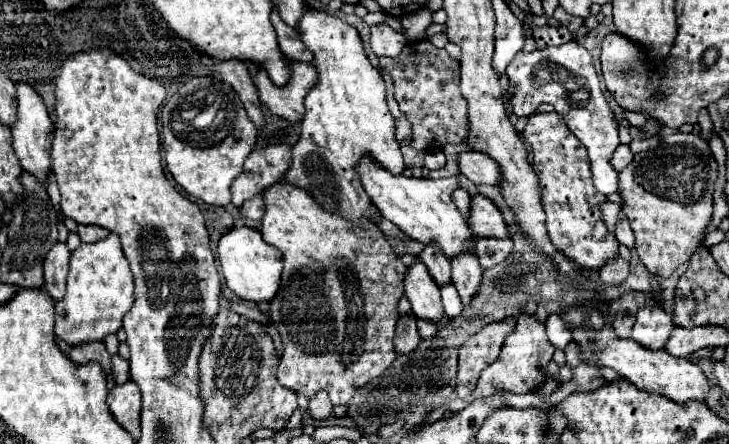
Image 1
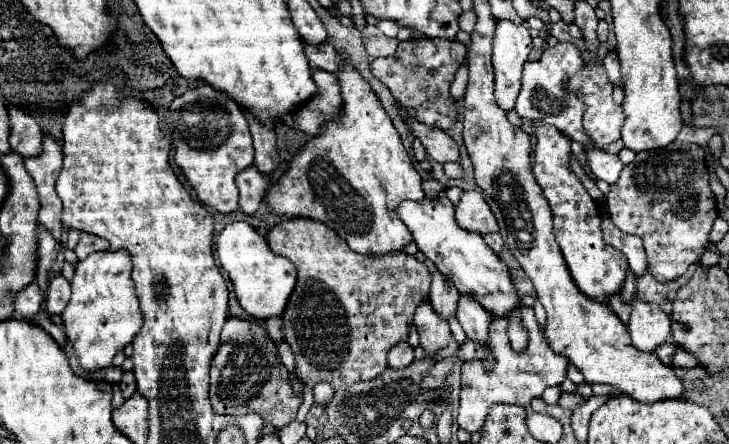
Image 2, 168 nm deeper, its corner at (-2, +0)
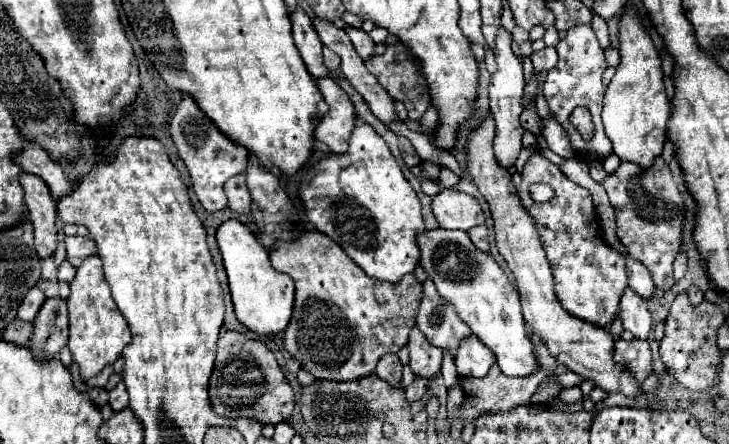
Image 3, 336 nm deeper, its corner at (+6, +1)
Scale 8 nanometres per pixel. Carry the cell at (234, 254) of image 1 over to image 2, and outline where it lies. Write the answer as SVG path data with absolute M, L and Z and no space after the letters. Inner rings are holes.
M244 221L226 225L216 239L216 253L220 265L232 279L240 307L250 317L270 319L284 313L284 305L288 303L288 297L292 295L292 289L296 285L296 267L286 257L270 253L266 239L258 235L252 225Z

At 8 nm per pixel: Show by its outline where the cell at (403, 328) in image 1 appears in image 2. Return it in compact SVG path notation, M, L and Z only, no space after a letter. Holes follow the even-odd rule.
M398 343L388 353L388 367L392 369L404 369L414 361L414 349L408 343Z

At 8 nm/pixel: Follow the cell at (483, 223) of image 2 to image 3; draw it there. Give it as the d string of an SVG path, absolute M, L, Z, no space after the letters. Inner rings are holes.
M446 188L438 196L434 196L432 210L440 228L470 230L478 224L484 224L484 212L478 200L458 190Z

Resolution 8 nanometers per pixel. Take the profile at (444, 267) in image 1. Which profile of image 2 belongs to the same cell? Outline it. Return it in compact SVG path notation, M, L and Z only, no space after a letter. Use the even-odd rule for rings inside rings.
M428 263L430 273L432 273L432 289L430 289L430 305L436 311L436 315L440 315L440 319L448 321L450 317L456 317L456 309L458 309L458 291L452 289L450 281L446 277L442 277L438 273L438 269L434 269L432 263Z

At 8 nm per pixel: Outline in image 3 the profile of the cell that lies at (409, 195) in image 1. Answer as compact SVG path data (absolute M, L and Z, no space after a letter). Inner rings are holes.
M424 230L418 234L418 246L420 264L428 272L428 278L436 284L438 294L450 302L472 332L488 344L488 348L492 348L500 370L508 376L532 374L536 370L536 358L532 352L534 346L524 330L518 292L512 288L498 262L488 252L478 250L464 230Z

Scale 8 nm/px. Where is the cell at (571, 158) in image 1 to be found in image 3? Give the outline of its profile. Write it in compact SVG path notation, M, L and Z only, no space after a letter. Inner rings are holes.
M534 152L524 164L518 194L530 216L534 216L538 222L540 238L554 274L554 290L564 310L568 310L576 318L590 320L592 324L606 328L618 314L618 302L624 288L628 286L628 280L624 256L602 240L590 192L574 184L556 164L546 160L540 152ZM532 184L548 184L554 190L554 198L548 202L534 202L530 196Z

